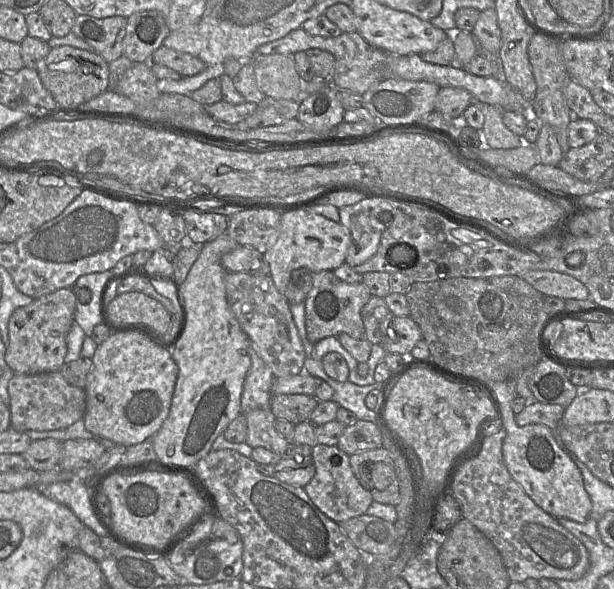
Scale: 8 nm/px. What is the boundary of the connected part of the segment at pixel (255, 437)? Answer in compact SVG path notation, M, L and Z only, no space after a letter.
M253 409L241 414L247 421L245 442L251 448L263 447L279 455L285 455L288 441L275 430L276 417L271 409Z

